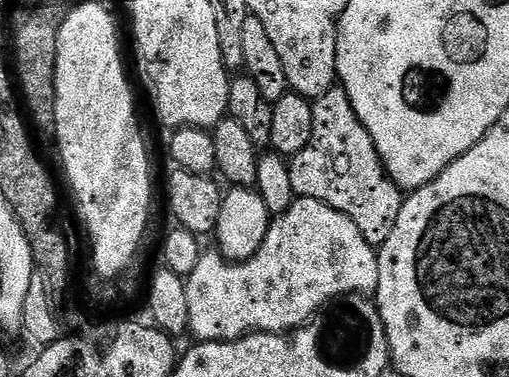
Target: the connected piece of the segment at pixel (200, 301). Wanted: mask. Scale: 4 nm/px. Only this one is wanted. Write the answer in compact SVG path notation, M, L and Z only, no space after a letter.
M295 197L293 204L271 221L268 236L264 236L264 244L260 244L256 256L252 256L246 262L231 262L221 252L213 253L204 252L200 256L200 264L196 264L195 270L190 273L189 278L185 279L186 291L188 292L189 333L191 335L195 334L195 339L198 342L234 342L237 338L255 332L293 332L298 327L306 325L311 318L325 310L335 300L345 298L348 294L369 295L378 289L377 249L370 246L368 240L364 240L360 228L356 228L356 224L347 214L324 204L320 200L312 200L311 198Z

